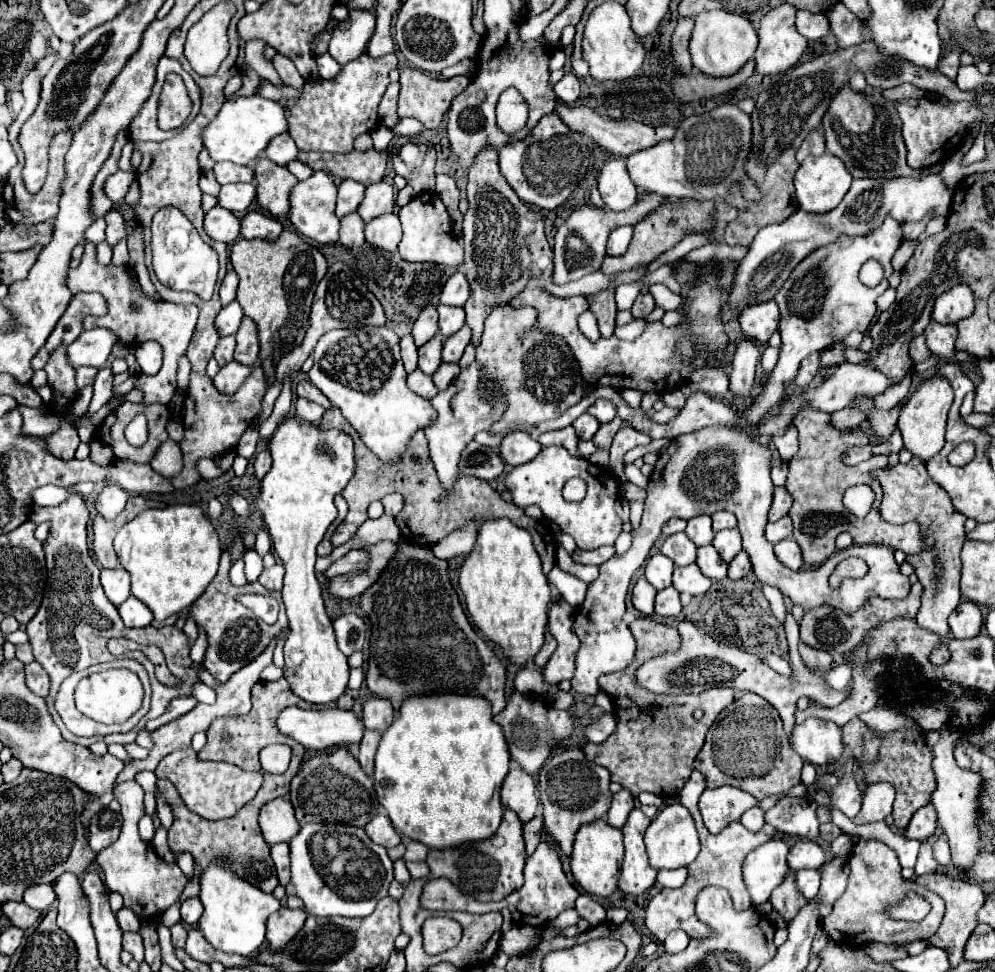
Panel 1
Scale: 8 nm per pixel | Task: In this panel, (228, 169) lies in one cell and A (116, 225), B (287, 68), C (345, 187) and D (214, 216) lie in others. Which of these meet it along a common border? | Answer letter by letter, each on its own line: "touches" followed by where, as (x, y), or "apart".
A: apart
B: apart
C: apart
D: apart

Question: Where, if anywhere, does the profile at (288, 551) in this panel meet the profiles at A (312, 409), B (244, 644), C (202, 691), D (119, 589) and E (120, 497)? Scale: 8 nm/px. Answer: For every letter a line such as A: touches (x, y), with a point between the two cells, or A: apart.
A: touches (303, 418)
B: touches (287, 620)
C: apart
D: apart
E: apart

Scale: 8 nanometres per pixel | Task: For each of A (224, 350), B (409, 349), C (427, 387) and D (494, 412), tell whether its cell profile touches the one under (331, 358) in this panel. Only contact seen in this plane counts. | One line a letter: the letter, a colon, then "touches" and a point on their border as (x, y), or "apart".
A: apart
B: touches (401, 357)
C: touches (413, 390)
D: touches (435, 413)

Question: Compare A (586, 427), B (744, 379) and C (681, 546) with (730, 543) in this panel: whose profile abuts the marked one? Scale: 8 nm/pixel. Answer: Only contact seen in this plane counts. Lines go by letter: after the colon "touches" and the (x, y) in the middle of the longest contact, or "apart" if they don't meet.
A: apart
B: apart
C: apart

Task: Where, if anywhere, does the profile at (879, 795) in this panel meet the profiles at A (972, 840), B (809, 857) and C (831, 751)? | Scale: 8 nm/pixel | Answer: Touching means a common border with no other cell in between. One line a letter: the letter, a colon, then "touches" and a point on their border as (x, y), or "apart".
A: apart
B: apart
C: apart

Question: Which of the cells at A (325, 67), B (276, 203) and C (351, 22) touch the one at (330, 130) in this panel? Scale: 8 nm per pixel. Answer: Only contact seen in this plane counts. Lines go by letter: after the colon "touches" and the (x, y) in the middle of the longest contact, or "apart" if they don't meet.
A: touches (332, 77)
B: apart
C: touches (352, 59)

